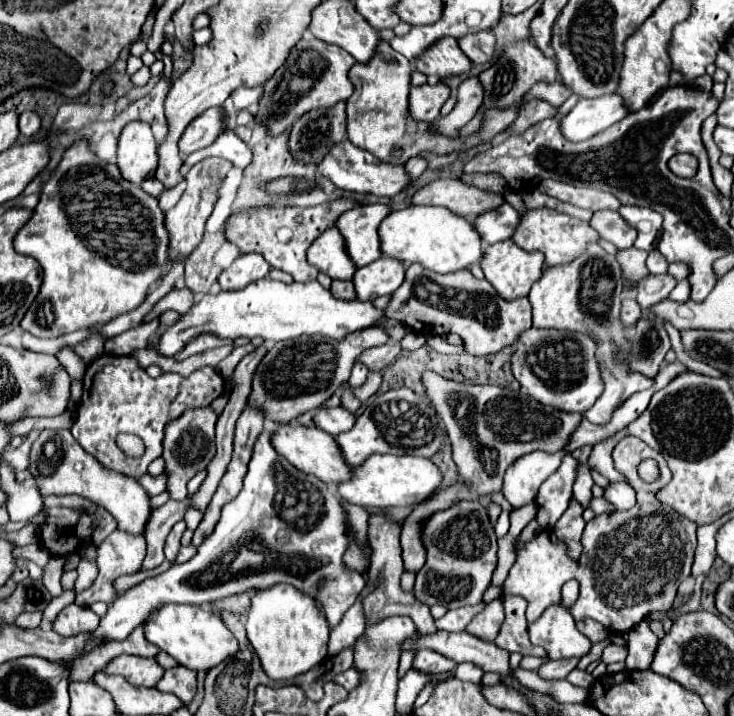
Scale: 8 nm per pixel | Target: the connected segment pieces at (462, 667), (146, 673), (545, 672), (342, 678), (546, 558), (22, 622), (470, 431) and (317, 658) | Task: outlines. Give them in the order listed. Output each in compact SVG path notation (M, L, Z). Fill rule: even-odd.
M465 662L465 664L459 664L456 667L455 677L464 682L475 682L475 684L479 684L481 678L483 678L483 670L475 666L475 664Z
M121 654L121 656L113 658L105 666L105 672L107 674L119 674L127 682L131 682L133 686L153 688L159 682L159 678L161 678L163 668L153 658L143 658L143 656L133 656L133 654Z
M561 658L561 660L549 660L539 668L539 676L545 680L559 680L565 678L575 666L579 664L579 658Z
M349 668L349 670L333 676L333 682L337 682L339 686L343 686L345 690L353 690L355 686L359 686L359 676L361 674L357 674L355 668Z
M623 438L613 450L613 462L615 468L627 478L627 484L635 490L637 504L629 510L599 514L585 524L581 518L583 506L575 498L571 498L569 508L563 512L561 520L557 520L555 528L541 530L533 540L529 540L521 548L505 580L503 594L517 594L517 596L503 598L505 622L495 638L495 644L499 648L507 652L519 652L521 656L537 656L547 662L549 660L547 652L529 642L527 620L529 622L537 620L547 606L559 603L561 586L569 580L579 582L579 598L569 608L571 616L575 620L593 618L615 634L629 632L651 612L671 610L679 584L691 574L693 552L697 546L697 534L695 534L697 524L689 522L685 516L681 516L679 512L671 510L669 506L657 500L657 492L665 488L671 480L671 470L665 458L657 450L649 448L639 438ZM645 458L653 458L661 468L661 478L653 484L643 482L637 474L637 466ZM581 544L583 544L583 554L581 554ZM571 558L579 558L579 560L571 560ZM525 608L527 608L527 620L525 620Z
M23 612L15 618L15 626L19 628L37 628L41 622L41 612Z
M435 372L423 374L423 384L427 388L427 396L433 402L447 436L453 446L453 460L457 464L459 482L447 490L437 490L413 508L413 512L405 518L401 532L401 548L405 570L421 570L425 564L425 546L421 540L425 522L441 510L451 508L461 500L473 500L477 494L485 494L489 490L501 490L505 470L521 456L543 450L543 452L559 452L573 434L575 426L581 422L581 414L563 412L553 406L543 406L529 396L521 396L509 388L501 386L475 386L475 384L459 384L451 382Z
M275 584L253 596L247 614L247 638L271 680L291 680L327 658L329 624L317 604L305 598L301 590L289 584Z

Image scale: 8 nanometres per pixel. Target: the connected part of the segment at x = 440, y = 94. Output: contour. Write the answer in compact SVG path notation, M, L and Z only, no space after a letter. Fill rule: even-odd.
M439 82L435 86L423 84L417 88L411 88L409 108L411 108L413 120L435 122L439 118L441 106L447 102L449 94L451 94L451 88L445 82Z

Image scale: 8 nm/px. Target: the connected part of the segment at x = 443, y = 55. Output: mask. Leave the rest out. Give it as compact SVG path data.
M441 38L435 44L429 46L429 50L425 50L417 60L415 60L415 68L419 72L423 72L425 76L437 76L437 78L449 78L455 74L463 74L471 68L473 64L469 64L469 58L465 58L465 54L461 54L457 40L455 38Z

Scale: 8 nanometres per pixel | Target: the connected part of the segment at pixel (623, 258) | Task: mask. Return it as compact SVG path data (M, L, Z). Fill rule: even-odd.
M625 248L617 252L617 260L621 262L623 268L623 278L637 284L641 278L645 278L649 272L645 268L645 258L647 252L637 250L637 248Z

